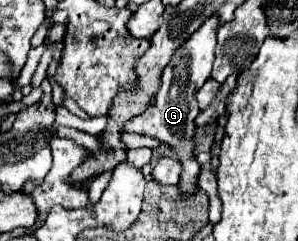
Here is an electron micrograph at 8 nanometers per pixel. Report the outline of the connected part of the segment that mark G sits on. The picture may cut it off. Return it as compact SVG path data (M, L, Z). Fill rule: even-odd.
M210 17L172 57L168 67L162 73L162 87L156 95L156 103L142 115L130 119L124 127L126 131L132 133L142 133L148 137L156 137L162 143L166 143L176 159L182 165L178 189L182 195L194 195L198 191L198 175L200 175L200 163L196 161L196 143L194 143L194 119L200 113L198 103L196 103L196 91L210 79L212 63L214 63L214 47L216 47L216 29L218 29L218 19Z

